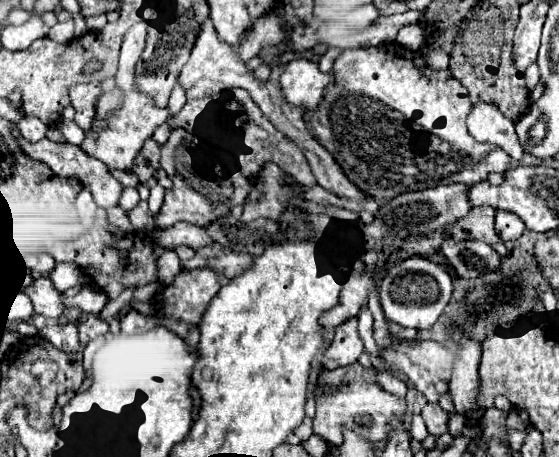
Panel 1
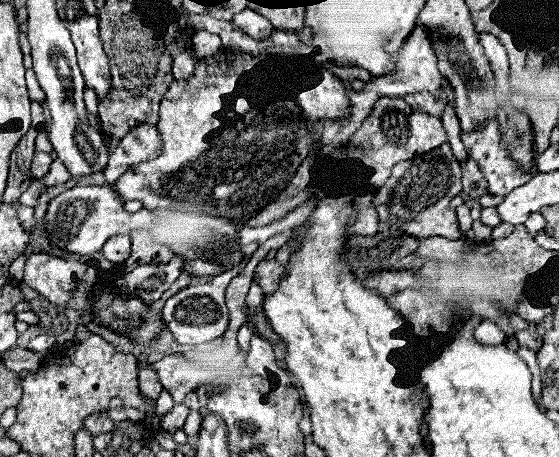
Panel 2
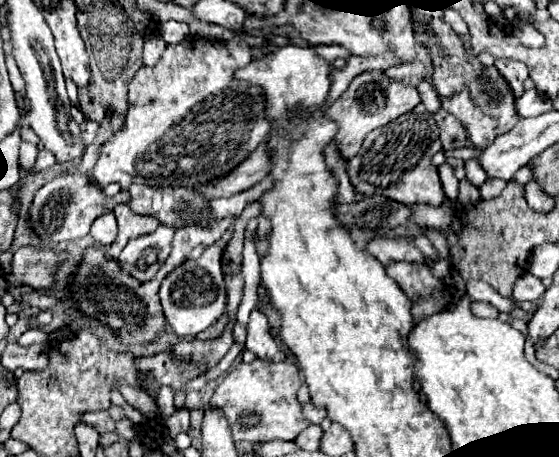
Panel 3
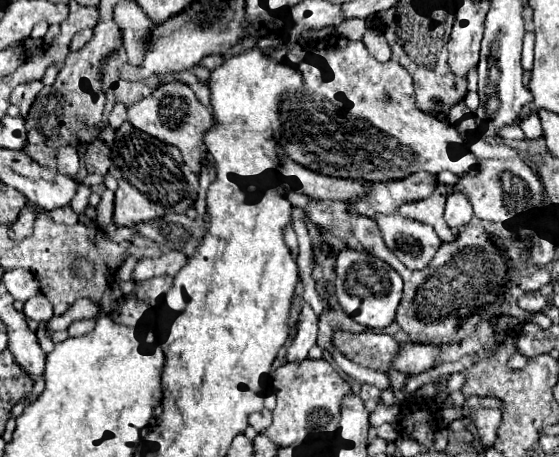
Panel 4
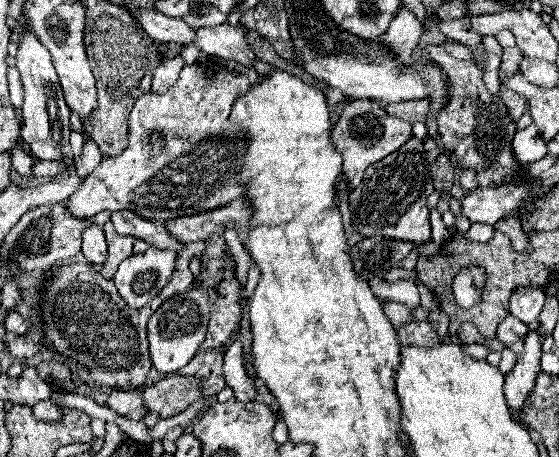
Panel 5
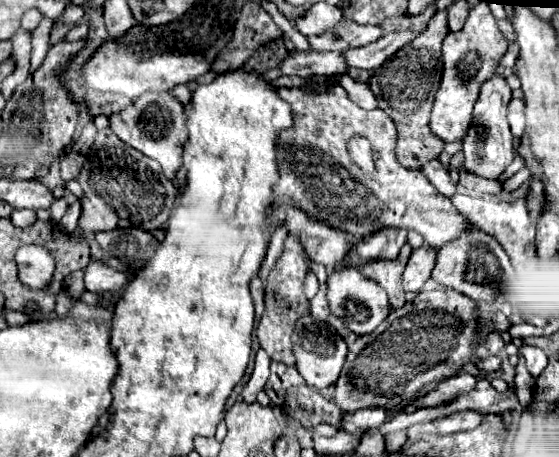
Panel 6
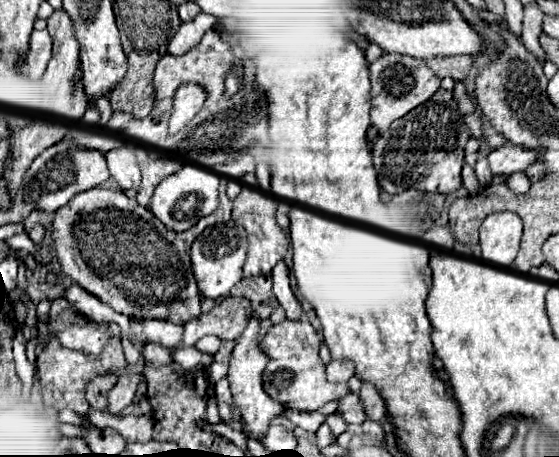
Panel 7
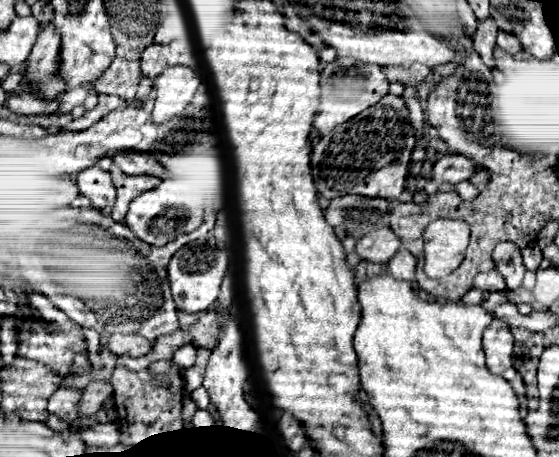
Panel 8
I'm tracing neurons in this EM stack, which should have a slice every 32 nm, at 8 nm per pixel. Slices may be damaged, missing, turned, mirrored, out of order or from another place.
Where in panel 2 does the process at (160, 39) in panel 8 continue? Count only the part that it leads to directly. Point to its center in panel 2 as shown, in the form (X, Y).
(183, 66)

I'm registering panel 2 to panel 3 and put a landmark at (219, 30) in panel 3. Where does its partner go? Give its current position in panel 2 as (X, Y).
(251, 44)

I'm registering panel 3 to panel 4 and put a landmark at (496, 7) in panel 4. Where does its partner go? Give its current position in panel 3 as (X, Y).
(38, 24)

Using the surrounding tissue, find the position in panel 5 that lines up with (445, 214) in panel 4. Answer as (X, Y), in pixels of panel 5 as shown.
(107, 252)

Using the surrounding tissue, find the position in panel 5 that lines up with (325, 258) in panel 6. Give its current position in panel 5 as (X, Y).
(181, 238)

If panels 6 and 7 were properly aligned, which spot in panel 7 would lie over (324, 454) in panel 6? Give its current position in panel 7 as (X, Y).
(202, 370)

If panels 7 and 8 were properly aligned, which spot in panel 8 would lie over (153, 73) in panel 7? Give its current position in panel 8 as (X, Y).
(140, 60)

